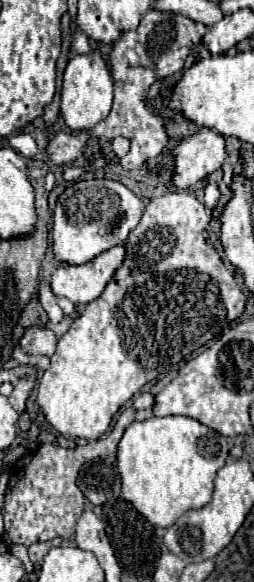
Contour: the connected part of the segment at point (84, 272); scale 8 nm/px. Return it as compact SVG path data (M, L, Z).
M117 245L85 265L59 265L51 277L51 289L57 297L67 297L75 305L87 305L97 299L113 273L121 267L125 247Z

